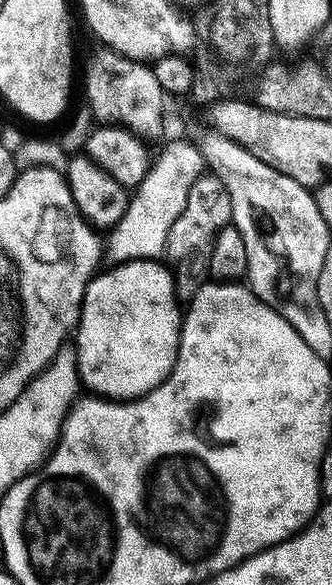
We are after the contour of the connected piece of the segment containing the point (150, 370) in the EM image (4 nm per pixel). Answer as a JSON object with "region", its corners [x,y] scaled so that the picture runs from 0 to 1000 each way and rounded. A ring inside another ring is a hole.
{"region":[[[455,443],[449,446],[373,446],[331,456],[331,462],[298,465],[259,487],[259,503],[247,506],[247,535],[235,540],[235,561],[229,564],[229,595],[235,600],[235,643],[244,656],[271,663],[274,674],[292,675],[310,682],[340,682],[349,685],[398,685],[431,679],[437,672],[455,668],[473,658],[491,658],[500,653],[500,643],[524,632],[524,622],[536,612],[536,595],[548,585],[548,544],[551,530],[536,530],[542,520],[530,506],[524,491],[524,468],[485,444]]]}

